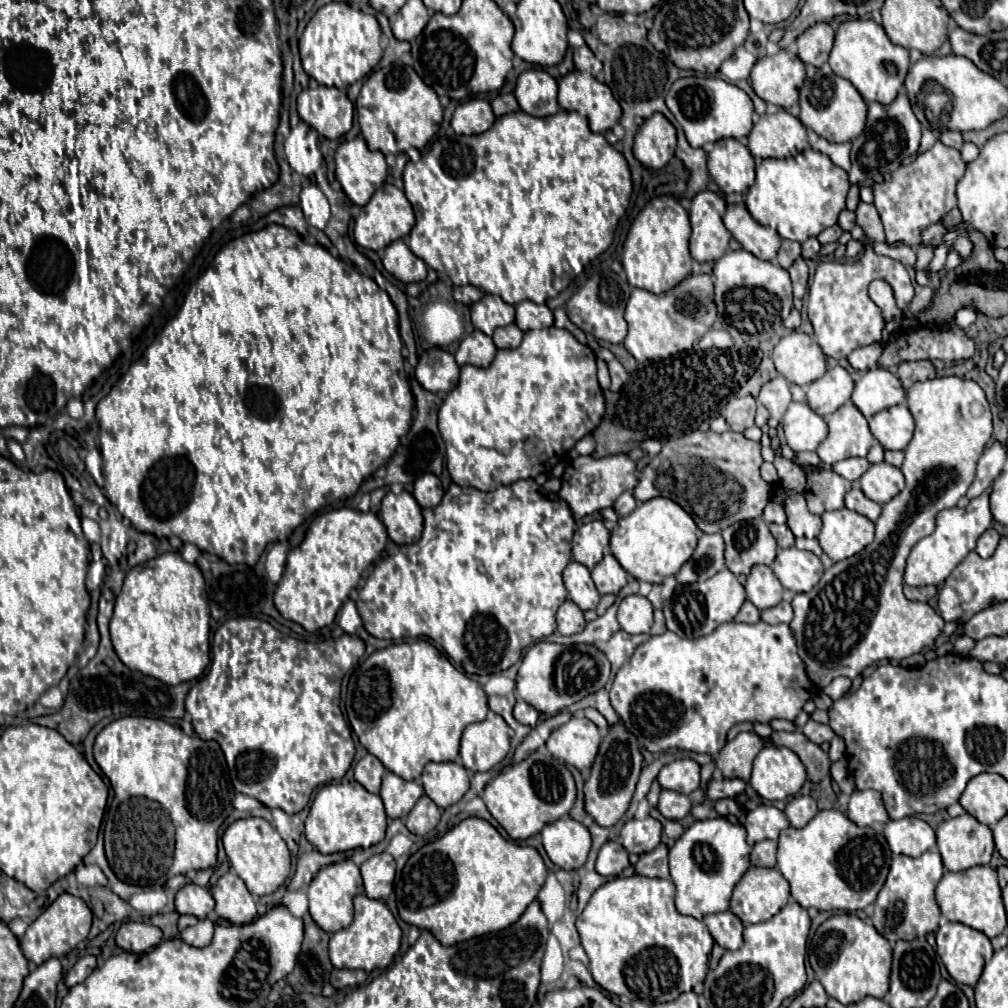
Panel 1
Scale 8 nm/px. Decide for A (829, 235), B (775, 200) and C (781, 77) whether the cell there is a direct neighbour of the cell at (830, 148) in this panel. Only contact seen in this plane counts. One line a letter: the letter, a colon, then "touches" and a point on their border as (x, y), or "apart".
A: apart
B: touches (828, 158)
C: apart

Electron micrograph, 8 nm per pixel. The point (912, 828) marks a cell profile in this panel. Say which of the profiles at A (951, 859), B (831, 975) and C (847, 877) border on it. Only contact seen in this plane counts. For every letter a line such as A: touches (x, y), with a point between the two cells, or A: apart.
A: touches (935, 836)
B: apart
C: touches (886, 842)

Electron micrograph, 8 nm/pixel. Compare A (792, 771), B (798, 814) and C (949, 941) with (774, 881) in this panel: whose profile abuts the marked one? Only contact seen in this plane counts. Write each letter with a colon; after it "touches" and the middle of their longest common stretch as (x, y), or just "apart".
A: apart
B: apart
C: apart

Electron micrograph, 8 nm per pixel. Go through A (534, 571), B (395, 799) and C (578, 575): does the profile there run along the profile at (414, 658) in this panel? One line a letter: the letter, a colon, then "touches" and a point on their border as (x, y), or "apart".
A: touches (440, 650)
B: touches (401, 777)
C: apart

